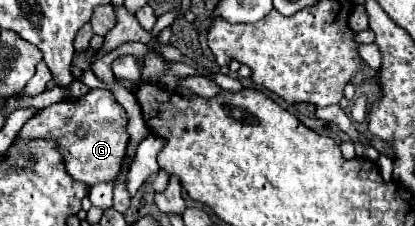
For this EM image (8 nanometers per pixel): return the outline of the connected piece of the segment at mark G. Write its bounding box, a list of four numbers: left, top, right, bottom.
[18,90,130,186]

